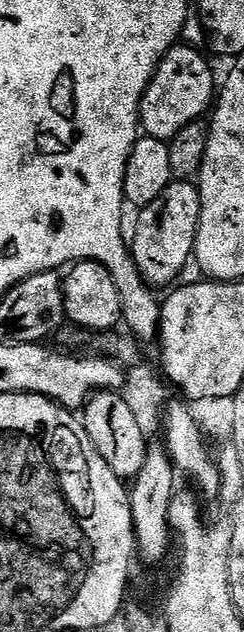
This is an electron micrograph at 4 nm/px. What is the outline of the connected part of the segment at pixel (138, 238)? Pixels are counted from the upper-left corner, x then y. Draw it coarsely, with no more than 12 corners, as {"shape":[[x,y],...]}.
{"shape":[[172,180],[138,210],[129,248],[152,287],[192,260],[201,219],[194,180]]}

